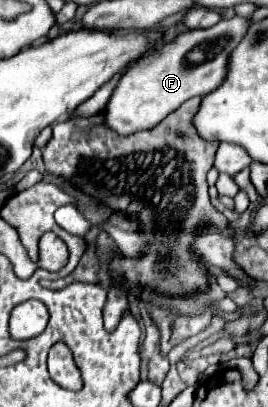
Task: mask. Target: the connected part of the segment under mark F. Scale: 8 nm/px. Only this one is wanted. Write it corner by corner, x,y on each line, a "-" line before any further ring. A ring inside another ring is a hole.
235,16
231,20
221,20
207,30
187,30
179,34
173,44
169,44
169,48
165,48
165,52
153,60
153,64
145,64
145,68
131,68
121,76
115,90
111,92
109,102
101,110
105,124
119,136
151,130
185,100
213,92
213,88
217,88
225,78
229,52
239,44
247,26
247,18

